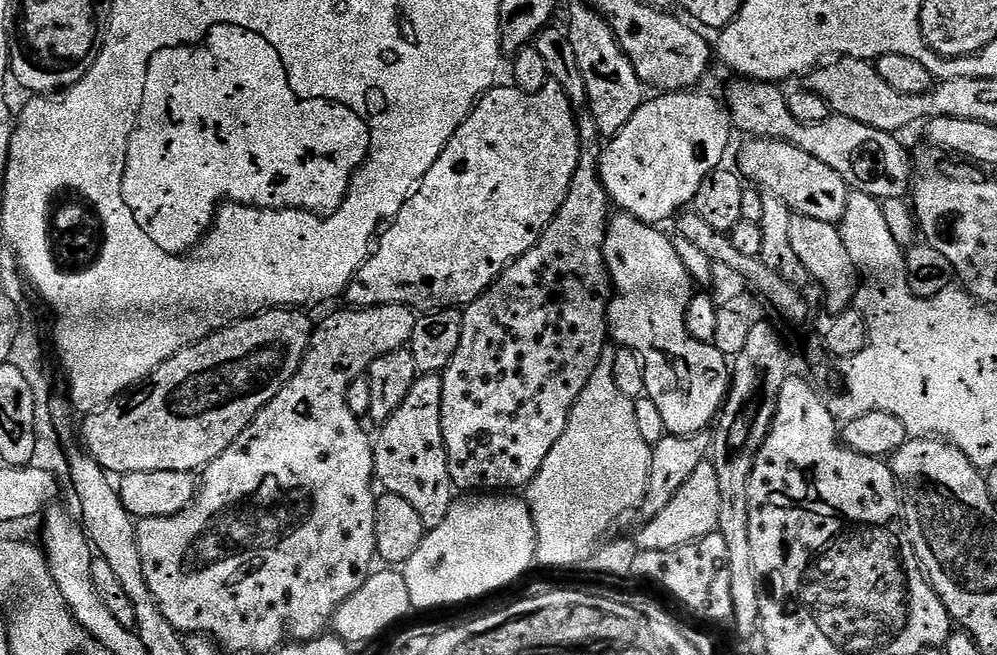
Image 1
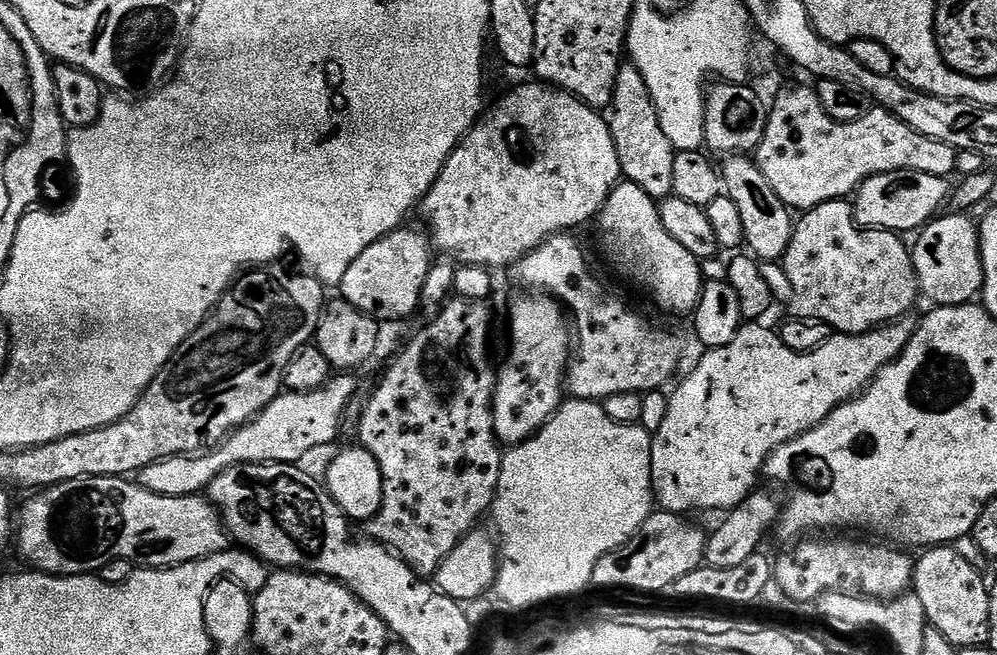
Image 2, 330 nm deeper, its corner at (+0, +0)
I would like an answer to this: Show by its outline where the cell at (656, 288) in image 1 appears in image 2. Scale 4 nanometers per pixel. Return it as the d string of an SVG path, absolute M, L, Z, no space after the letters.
M621 182L606 198L598 217L604 252L633 280L656 299L660 308L695 313L706 276L700 273L701 261L682 242L670 238L662 226L657 201L642 186Z

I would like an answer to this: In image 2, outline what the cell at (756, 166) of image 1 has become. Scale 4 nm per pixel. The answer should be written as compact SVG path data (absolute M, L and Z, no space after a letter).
M898 170L871 176L854 193L856 223L865 230L915 233L941 211L940 207L943 209L947 205L950 195L948 183L943 176L922 174L918 170Z

